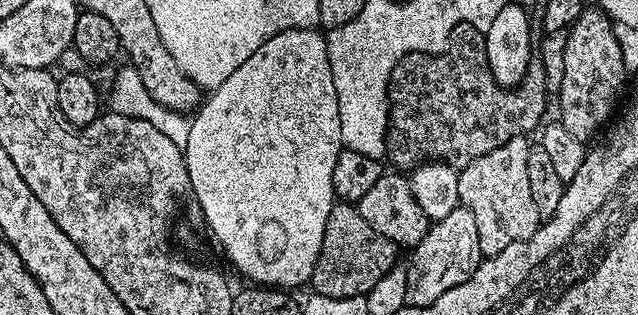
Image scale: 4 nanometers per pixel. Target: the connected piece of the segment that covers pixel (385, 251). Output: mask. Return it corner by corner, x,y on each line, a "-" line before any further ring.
336,201
329,212
329,221
325,223
325,240
321,240
321,252
313,268
310,289
321,296
348,298
365,296
397,265
397,247
381,232
377,232
359,215
358,209
350,202

